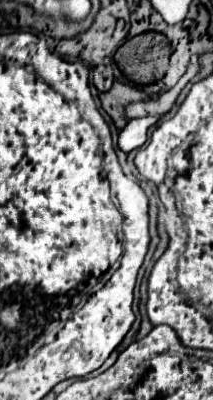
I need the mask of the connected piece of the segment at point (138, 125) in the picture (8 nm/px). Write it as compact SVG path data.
M143 117L143 119L129 119L127 125L119 131L119 147L129 153L141 147L147 139L147 129L157 123L157 117Z

